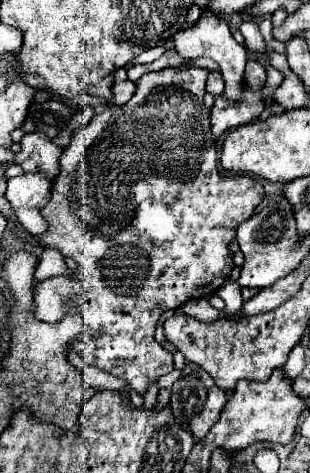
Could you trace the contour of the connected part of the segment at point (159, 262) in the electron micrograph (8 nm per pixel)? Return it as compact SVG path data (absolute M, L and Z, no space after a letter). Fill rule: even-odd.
M199 66L177 68L177 70L167 68L167 70L161 70L161 72L145 74L145 76L141 76L141 80L137 80L137 92L133 94L133 98L123 108L107 106L107 108L103 108L103 114L97 112L87 126L75 130L75 134L71 138L71 144L61 154L61 160L59 160L61 172L53 180L51 200L41 212L43 218L49 222L49 230L45 234L41 234L37 240L41 240L49 248L59 248L63 252L63 256L73 256L77 260L78 270L71 276L52 277L46 279L45 282L37 282L37 286L35 286L35 308L33 308L35 318L43 320L47 324L57 324L57 322L63 320L63 316L67 316L67 312L73 310L71 306L75 306L75 310L83 318L83 332L67 348L69 364L73 364L79 370L83 366L97 366L99 370L105 370L105 372L109 372L109 374L113 374L117 378L123 378L129 384L129 388L133 388L139 396L143 396L147 392L147 388L153 382L157 382L159 376L163 376L163 374L173 370L173 360L157 360L155 326L157 326L159 316L163 312L167 312L167 310L179 308L181 304L185 304L189 300L197 300L197 298L213 294L217 288L221 288L229 280L231 270L233 270L233 254L229 252L229 242L235 238L237 226L241 222L249 220L251 214L255 212L255 208L263 200L263 184L259 180L249 178L249 176L223 178L219 174L219 170L215 168L217 166L215 164L215 140L211 136L209 108L203 104L207 74L209 72L205 68L199 68ZM171 96L179 98L181 102L187 102L189 106L169 104Z

